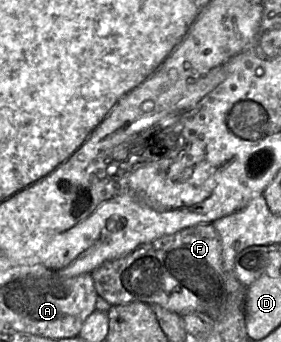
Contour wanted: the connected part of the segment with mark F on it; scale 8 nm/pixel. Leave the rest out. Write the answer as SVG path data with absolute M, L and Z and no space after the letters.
M212 223L187 227L174 234L155 239L123 257L102 264L91 275L97 294L111 306L139 301L160 305L180 316L198 312L218 318L229 296L225 284L221 239Z

